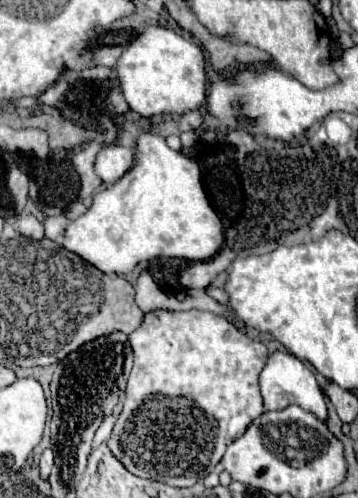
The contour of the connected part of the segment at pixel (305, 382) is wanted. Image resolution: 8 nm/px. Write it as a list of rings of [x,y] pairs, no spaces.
[[[275,351],[269,355],[265,367],[259,373],[259,387],[263,395],[263,405],[267,411],[279,411],[289,405],[299,405],[301,409],[313,413],[319,421],[327,421],[327,403],[321,387],[315,381],[315,375],[291,353]]]

